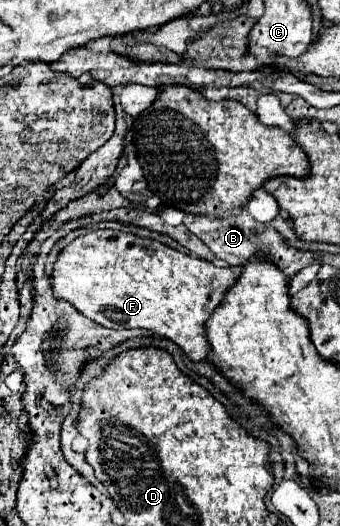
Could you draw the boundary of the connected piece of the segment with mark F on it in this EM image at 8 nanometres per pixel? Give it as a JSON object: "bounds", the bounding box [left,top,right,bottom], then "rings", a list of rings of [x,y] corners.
{"bounds":[49,229,237,361],"rings":[[[105,229],[105,237],[87,233],[71,241],[57,255],[49,279],[55,299],[71,303],[87,319],[111,329],[149,329],[177,343],[193,361],[203,361],[209,351],[205,321],[235,283],[237,273],[159,241]]]}

